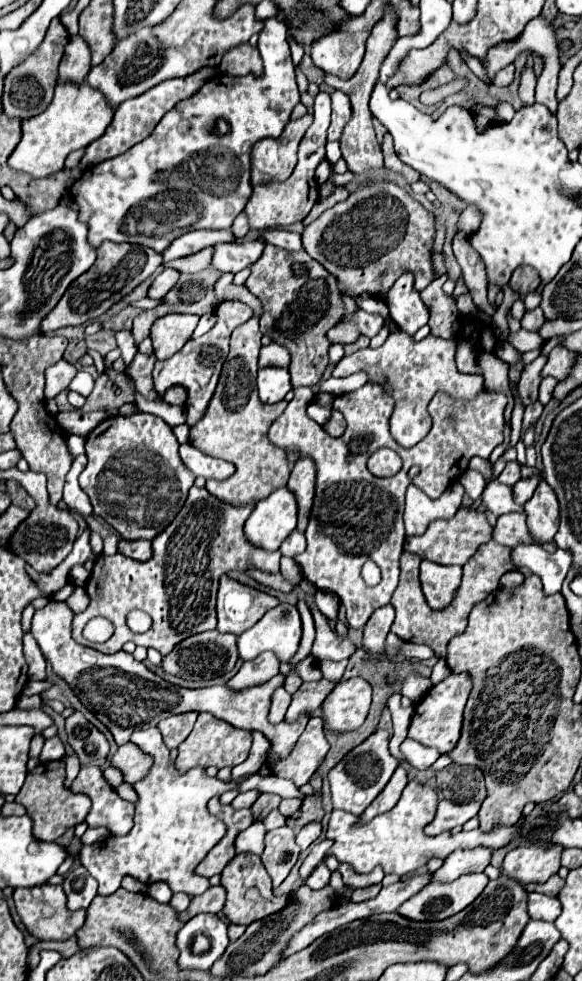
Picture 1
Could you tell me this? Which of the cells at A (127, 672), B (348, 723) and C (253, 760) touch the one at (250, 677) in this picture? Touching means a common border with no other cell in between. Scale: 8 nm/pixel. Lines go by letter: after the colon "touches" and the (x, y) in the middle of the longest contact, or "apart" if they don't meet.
A: touches (251, 686)
B: apart
C: apart

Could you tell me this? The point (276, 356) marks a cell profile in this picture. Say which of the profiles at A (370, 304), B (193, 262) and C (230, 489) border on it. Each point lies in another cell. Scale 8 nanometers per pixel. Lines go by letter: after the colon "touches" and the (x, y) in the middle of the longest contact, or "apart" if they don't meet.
A: apart
B: apart
C: touches (257, 356)

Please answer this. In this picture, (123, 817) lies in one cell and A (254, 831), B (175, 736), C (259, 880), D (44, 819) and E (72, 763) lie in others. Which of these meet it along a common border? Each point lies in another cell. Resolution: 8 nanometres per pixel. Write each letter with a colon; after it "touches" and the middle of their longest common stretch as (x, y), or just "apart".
A: apart
B: apart
C: apart
D: touches (86, 796)
E: touches (76, 776)

